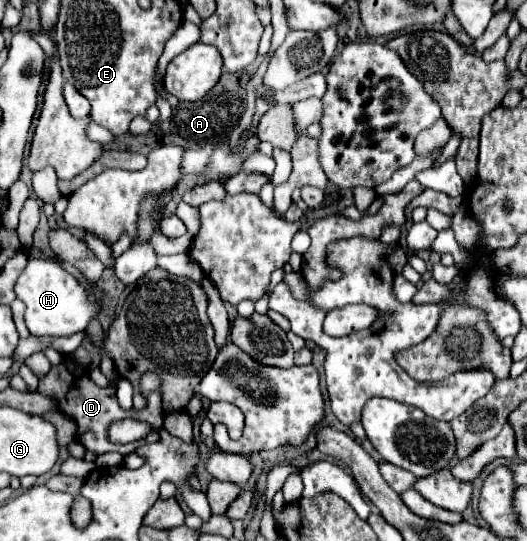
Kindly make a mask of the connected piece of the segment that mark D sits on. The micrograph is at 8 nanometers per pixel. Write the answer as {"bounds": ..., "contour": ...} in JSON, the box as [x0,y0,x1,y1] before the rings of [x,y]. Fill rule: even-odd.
{"bounds":[37,355,163,455],"contour":[[[63,355],[61,363],[59,365],[53,365],[51,371],[39,381],[39,387],[37,387],[37,393],[51,399],[57,409],[73,419],[77,423],[77,441],[91,453],[95,455],[101,455],[101,453],[107,453],[107,451],[117,451],[121,455],[127,455],[127,453],[133,453],[137,447],[145,445],[145,443],[155,443],[159,441],[159,433],[153,431],[149,433],[145,439],[139,439],[139,441],[133,441],[133,443],[127,443],[127,445],[113,445],[107,441],[107,427],[109,423],[117,421],[117,419],[125,419],[125,417],[133,417],[133,419],[141,419],[141,421],[147,421],[153,425],[153,429],[159,429],[161,427],[161,421],[163,421],[163,405],[161,405],[161,397],[157,395],[157,387],[159,387],[159,381],[155,383],[155,387],[151,389],[151,399],[147,403],[145,409],[137,411],[137,409],[121,409],[119,403],[117,403],[117,389],[113,385],[107,385],[107,387],[97,387],[91,377],[89,377],[89,369],[79,365],[73,355]]]}

